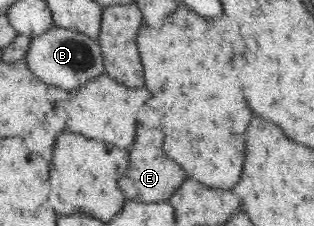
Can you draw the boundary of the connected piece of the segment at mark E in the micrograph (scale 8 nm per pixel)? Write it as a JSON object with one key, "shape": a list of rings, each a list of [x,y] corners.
{"shape":[[[138,123],[135,135],[136,143],[133,143],[129,152],[129,161],[124,174],[117,179],[118,186],[124,190],[126,198],[136,198],[142,202],[168,202],[168,199],[188,176],[186,171],[176,162],[164,163],[164,160],[171,160],[162,151],[164,135],[160,131],[146,129],[142,123]]]}

